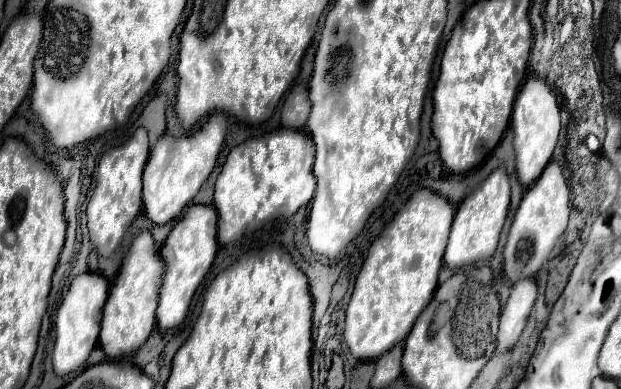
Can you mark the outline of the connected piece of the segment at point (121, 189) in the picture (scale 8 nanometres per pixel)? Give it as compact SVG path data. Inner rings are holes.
M137 128L131 140L117 148L111 148L99 160L97 186L87 204L87 226L91 234L91 244L99 256L111 256L117 250L127 228L141 210L141 176L147 158L149 158L147 130Z

